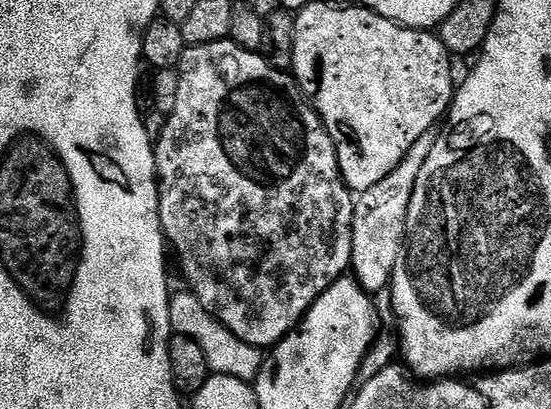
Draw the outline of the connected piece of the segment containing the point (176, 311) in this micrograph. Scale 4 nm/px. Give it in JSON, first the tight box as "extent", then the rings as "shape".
{"extent":[169,292,265,383],"shape":[[[190,292],[172,293],[169,316],[171,317],[171,329],[176,335],[192,338],[197,340],[197,344],[201,344],[201,352],[205,352],[207,368],[211,374],[233,376],[237,380],[250,383],[254,383],[258,378],[259,369],[262,368],[265,361],[264,351],[260,347],[250,346],[245,340],[233,336],[233,332],[229,332],[229,328],[221,325],[201,304],[201,300],[197,300],[195,294]]]}

